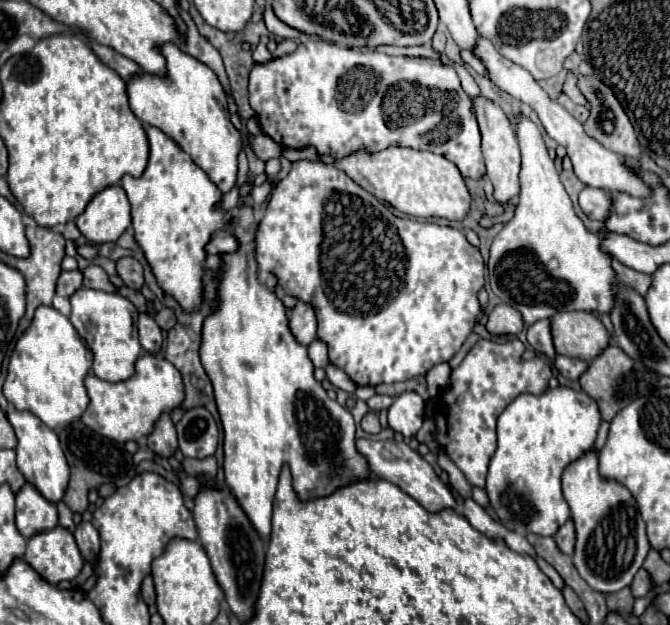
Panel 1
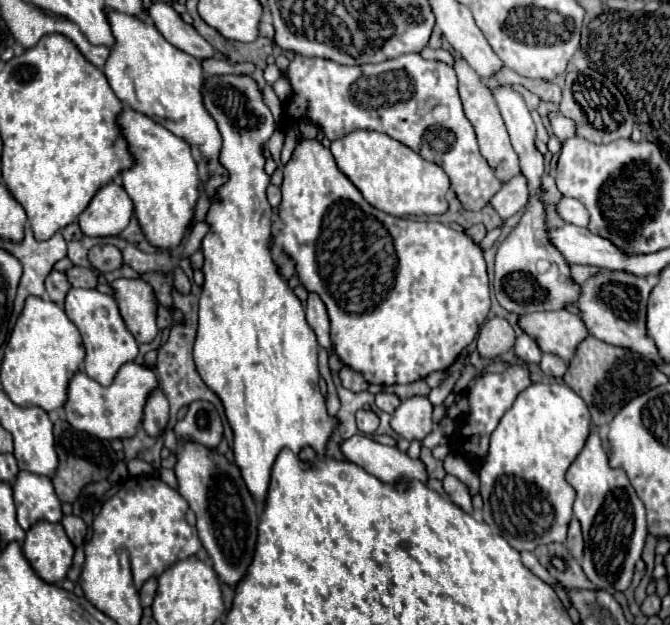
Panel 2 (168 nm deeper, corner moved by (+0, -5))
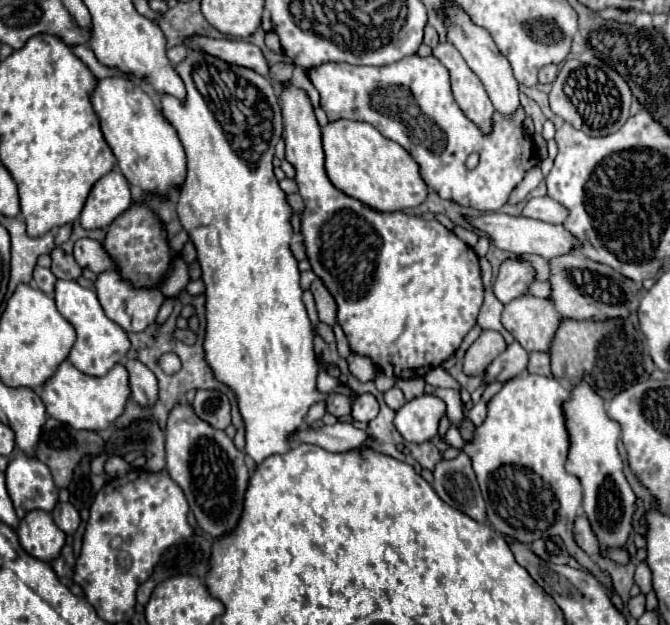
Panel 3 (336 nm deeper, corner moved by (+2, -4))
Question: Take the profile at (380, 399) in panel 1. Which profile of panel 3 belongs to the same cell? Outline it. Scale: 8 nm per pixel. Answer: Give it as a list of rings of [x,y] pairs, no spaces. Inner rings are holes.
[[[392,387],[390,391],[386,391],[384,393],[384,401],[386,401],[386,405],[390,407],[390,409],[400,409],[404,403],[406,403],[406,399],[404,399],[404,395],[402,395],[402,391],[398,389],[398,387]]]

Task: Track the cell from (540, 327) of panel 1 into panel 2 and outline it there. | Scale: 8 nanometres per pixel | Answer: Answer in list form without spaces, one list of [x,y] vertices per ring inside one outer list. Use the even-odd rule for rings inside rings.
[[[520,334],[520,336],[516,338],[514,350],[516,350],[516,354],[518,354],[524,362],[530,362],[530,364],[538,364],[540,358],[542,358],[542,352],[540,352],[536,340],[530,338],[528,334]]]

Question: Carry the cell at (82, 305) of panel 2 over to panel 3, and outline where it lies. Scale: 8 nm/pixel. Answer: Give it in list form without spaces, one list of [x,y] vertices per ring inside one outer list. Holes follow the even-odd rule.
[[[58,279],[56,289],[54,289],[54,301],[56,301],[60,315],[66,321],[70,321],[72,327],[76,329],[76,343],[68,355],[68,361],[76,369],[80,369],[86,375],[98,377],[98,375],[106,375],[106,371],[110,371],[110,367],[114,367],[116,363],[126,359],[126,353],[130,349],[126,331],[120,325],[116,325],[112,319],[106,317],[100,301],[92,289],[80,287],[76,281]]]

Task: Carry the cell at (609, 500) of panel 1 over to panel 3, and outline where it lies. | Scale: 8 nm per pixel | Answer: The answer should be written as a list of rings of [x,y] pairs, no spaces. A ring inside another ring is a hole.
[[[580,379],[572,387],[570,399],[562,403],[562,411],[566,419],[568,437],[570,437],[566,471],[576,475],[582,483],[584,513],[592,523],[592,529],[600,541],[602,553],[606,547],[622,547],[632,531],[636,495],[624,477],[622,459],[616,447],[620,437],[620,425],[606,415],[604,399],[584,379]]]

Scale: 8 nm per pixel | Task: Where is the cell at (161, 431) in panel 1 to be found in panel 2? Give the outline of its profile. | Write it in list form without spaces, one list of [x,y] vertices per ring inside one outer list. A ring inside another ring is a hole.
[[[154,390],[146,402],[146,408],[144,408],[142,426],[144,426],[146,434],[154,436],[154,438],[162,436],[166,432],[168,418],[170,418],[170,412],[168,412],[168,400],[166,400],[164,392]]]

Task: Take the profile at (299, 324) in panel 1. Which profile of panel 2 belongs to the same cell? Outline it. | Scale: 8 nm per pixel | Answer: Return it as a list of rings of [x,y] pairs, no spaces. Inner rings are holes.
[[[308,294],[308,302],[306,302],[306,320],[310,324],[310,328],[314,330],[318,344],[332,354],[332,342],[330,342],[330,320],[324,308],[324,302],[316,296],[316,294]]]

